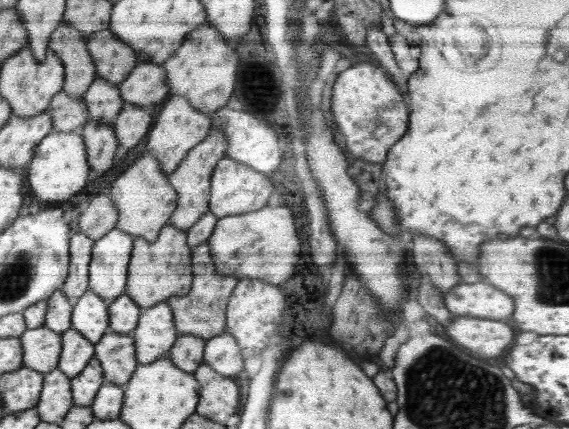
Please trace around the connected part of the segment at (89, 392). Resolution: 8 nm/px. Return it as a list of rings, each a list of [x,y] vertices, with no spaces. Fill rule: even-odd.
[[[89,360],[85,369],[71,379],[72,399],[77,406],[89,406],[94,402],[97,391],[104,382],[104,373],[99,360]]]

